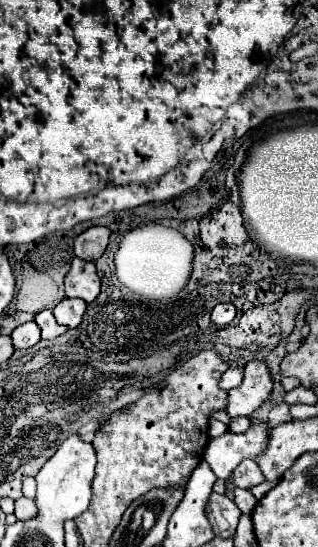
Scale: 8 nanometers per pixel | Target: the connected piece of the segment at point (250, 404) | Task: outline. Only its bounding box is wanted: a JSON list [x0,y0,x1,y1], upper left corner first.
[225,360,273,418]

